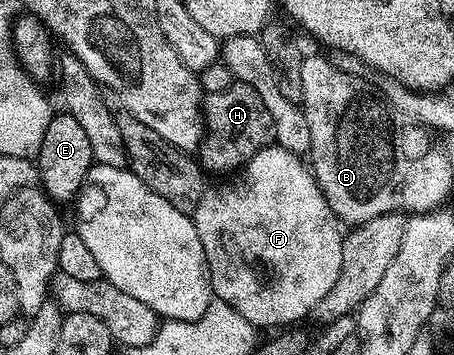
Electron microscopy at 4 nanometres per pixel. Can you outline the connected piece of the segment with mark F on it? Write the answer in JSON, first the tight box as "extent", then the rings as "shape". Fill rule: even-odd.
{"extent":[191,146,343,329],"shape":[[[276,146],[260,148],[245,165],[243,175],[245,177],[235,181],[234,184],[221,184],[218,188],[206,187],[199,206],[191,213],[193,225],[199,234],[199,242],[203,242],[203,254],[209,267],[209,286],[212,295],[218,300],[227,302],[236,312],[243,314],[243,318],[247,318],[249,324],[258,329],[273,327],[276,329],[278,326],[296,325],[304,316],[308,317],[312,313],[313,307],[323,298],[323,294],[327,294],[327,290],[331,290],[331,286],[335,286],[335,278],[339,278],[339,270],[343,266],[343,250],[341,249],[343,232],[337,229],[338,221],[335,219],[333,211],[330,210],[325,195],[321,193],[321,187],[317,185],[312,171],[307,167],[306,161],[294,155],[293,152]]]}

